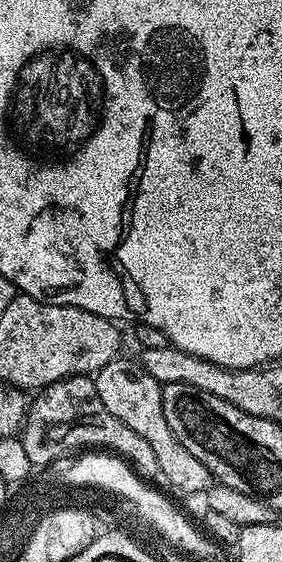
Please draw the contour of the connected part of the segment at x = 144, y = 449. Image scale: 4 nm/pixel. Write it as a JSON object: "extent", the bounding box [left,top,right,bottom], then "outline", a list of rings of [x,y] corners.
{"extent":[19,376,160,482],"outline":[[[68,376],[54,384],[48,384],[32,397],[27,408],[25,427],[19,433],[23,449],[33,466],[42,470],[56,459],[72,456],[82,450],[108,450],[125,460],[144,479],[153,482],[160,477],[159,462],[155,459],[155,450],[145,439],[139,438],[135,430],[130,430],[115,418],[99,402],[95,390],[95,379],[88,376]]]}

